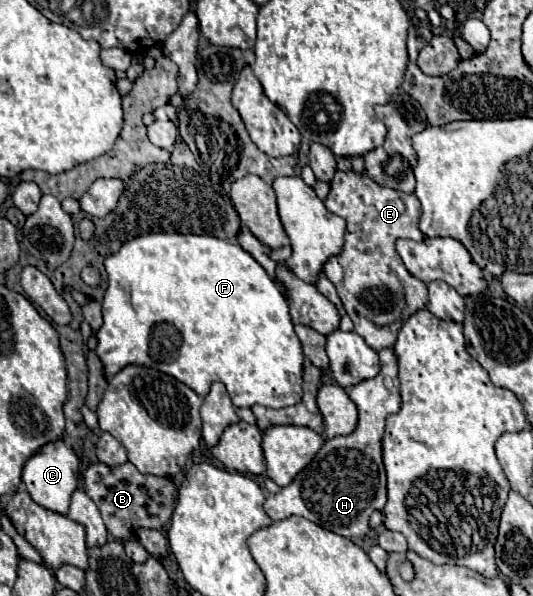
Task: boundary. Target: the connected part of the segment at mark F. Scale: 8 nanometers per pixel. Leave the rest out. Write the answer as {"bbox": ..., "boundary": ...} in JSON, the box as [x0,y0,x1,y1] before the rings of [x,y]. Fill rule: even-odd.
{"bbox":[96,233,304,407],"boundary":[[[148,233],[104,257],[108,287],[102,299],[104,323],[96,331],[96,355],[110,379],[126,365],[162,371],[206,395],[214,381],[226,385],[236,407],[288,407],[302,399],[304,355],[288,313],[288,301],[256,259],[240,245],[212,235]]]}

